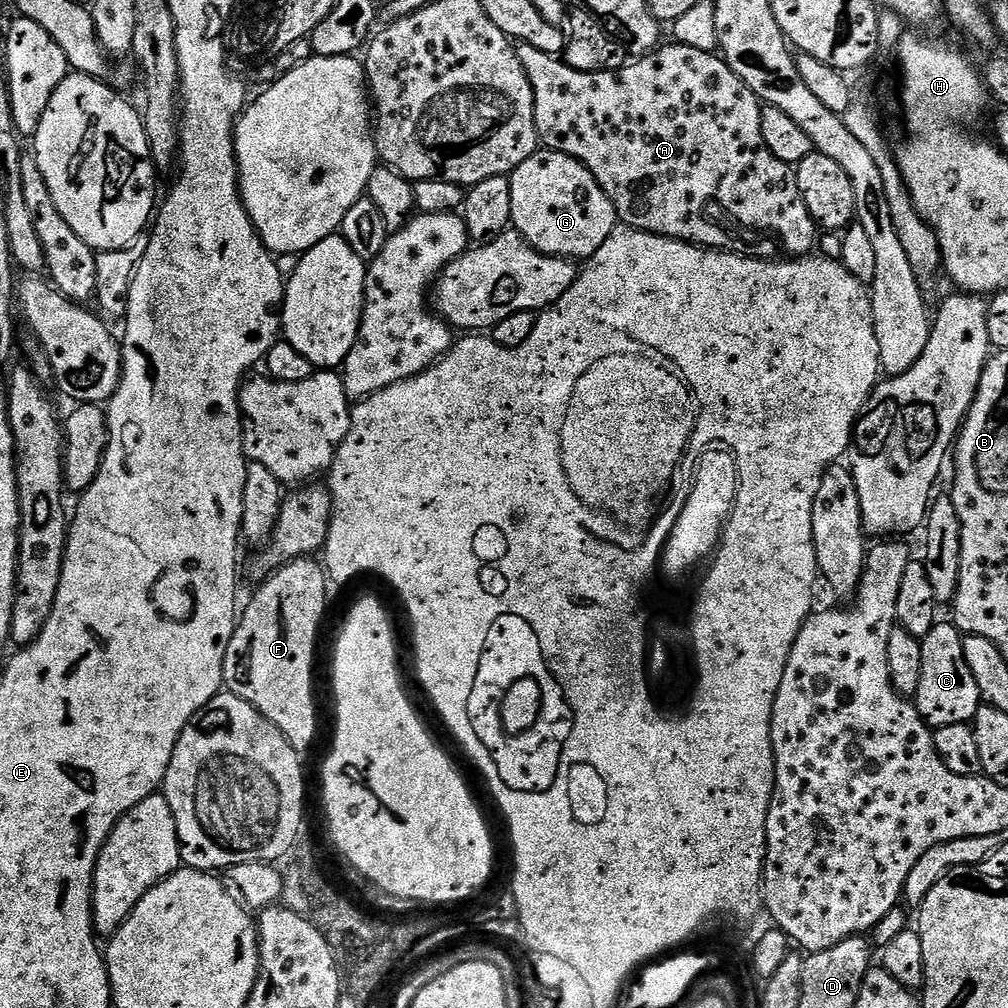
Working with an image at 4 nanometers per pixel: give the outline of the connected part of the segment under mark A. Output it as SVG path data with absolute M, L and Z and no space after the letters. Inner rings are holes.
M520 42L515 45L518 58L528 75L530 86L534 90L534 118L536 119L536 133L540 135L540 144L545 149L561 152L579 160L590 174L602 186L602 190L610 198L614 206L619 223L629 228L637 228L650 234L668 236L672 240L684 240L688 234L692 234L692 244L698 244L709 250L723 250L736 252L740 256L755 256L757 258L776 258L783 254L788 258L807 256L817 247L818 226L813 222L811 214L806 210L806 202L802 202L802 194L798 190L796 173L793 165L782 162L770 154L770 146L766 146L766 138L762 138L762 114L760 113L762 101L730 70L730 66L716 52L698 50L693 46L679 44L677 42L661 43L656 51L649 52L641 60L625 64L623 68L589 72L583 67L571 68L561 57L551 56L534 46ZM708 196L722 198L724 208L728 210L730 218L734 220L734 232L728 234L728 238L720 238L718 242L718 230L712 226L700 222L698 212L700 206L706 202Z

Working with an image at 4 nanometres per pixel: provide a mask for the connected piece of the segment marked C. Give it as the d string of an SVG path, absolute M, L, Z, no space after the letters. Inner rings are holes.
M937 622L920 642L920 685L914 697L920 717L933 729L967 724L982 707L978 682L966 663L964 636L952 622Z

